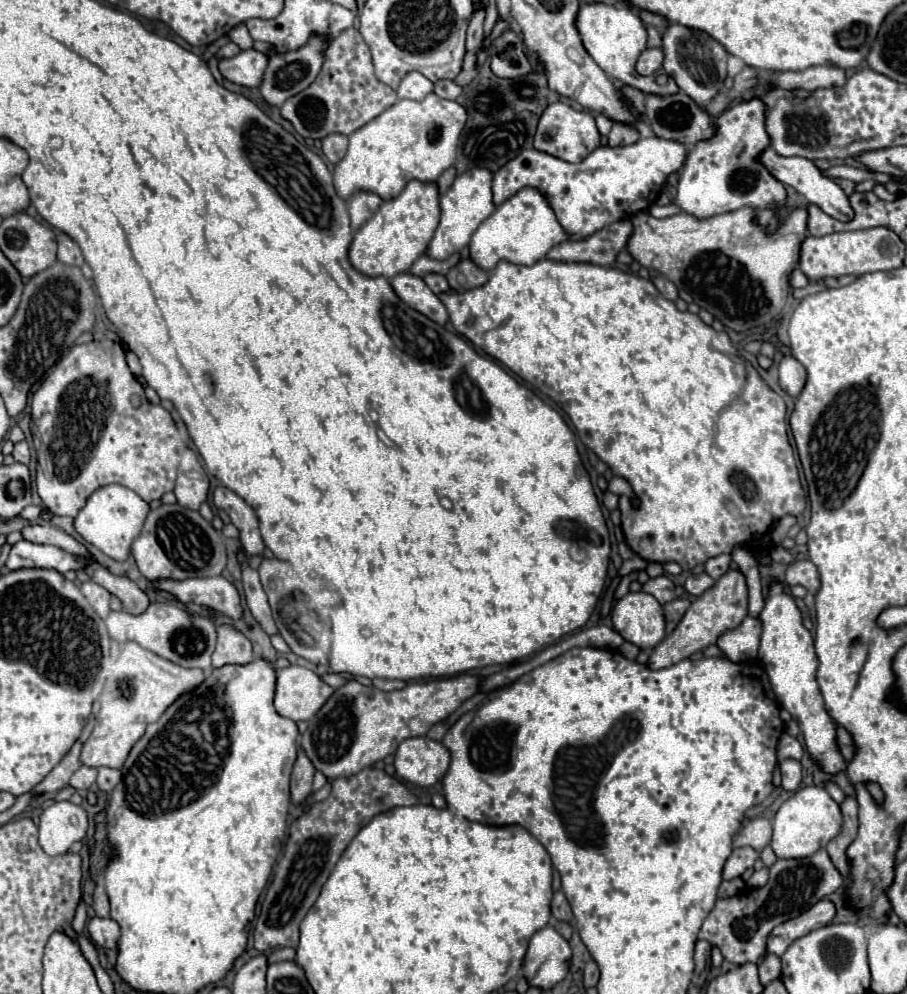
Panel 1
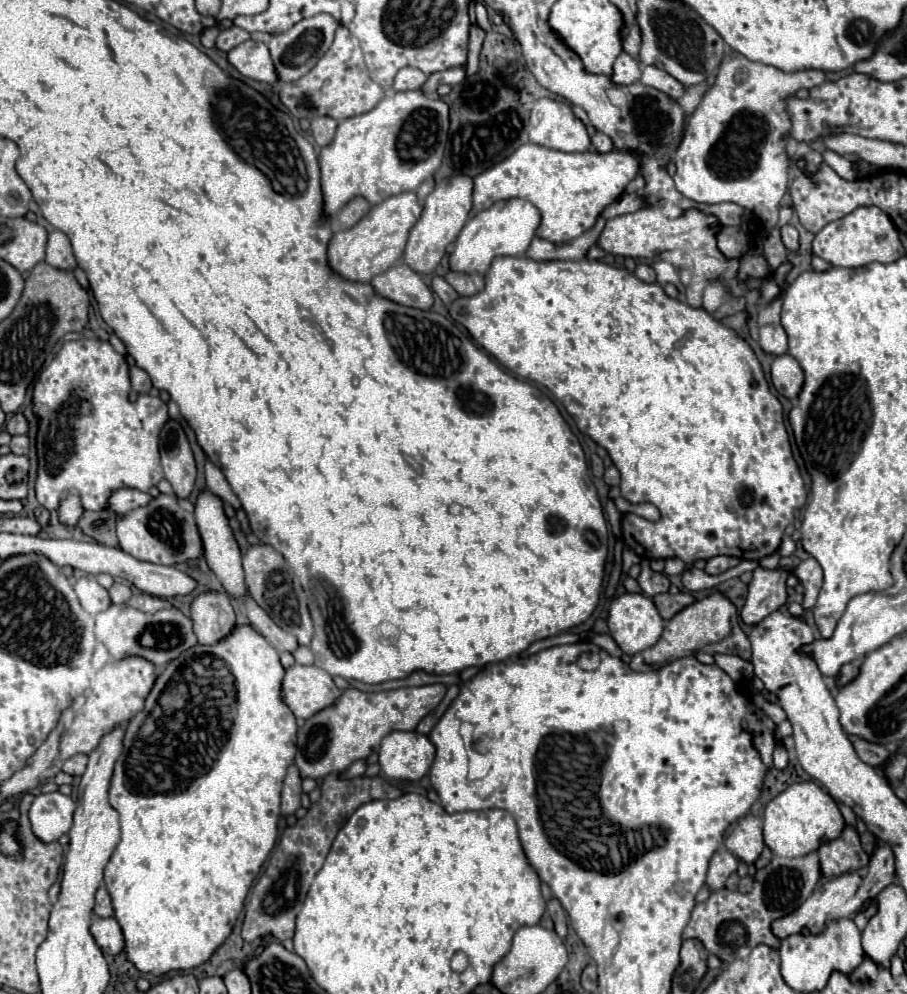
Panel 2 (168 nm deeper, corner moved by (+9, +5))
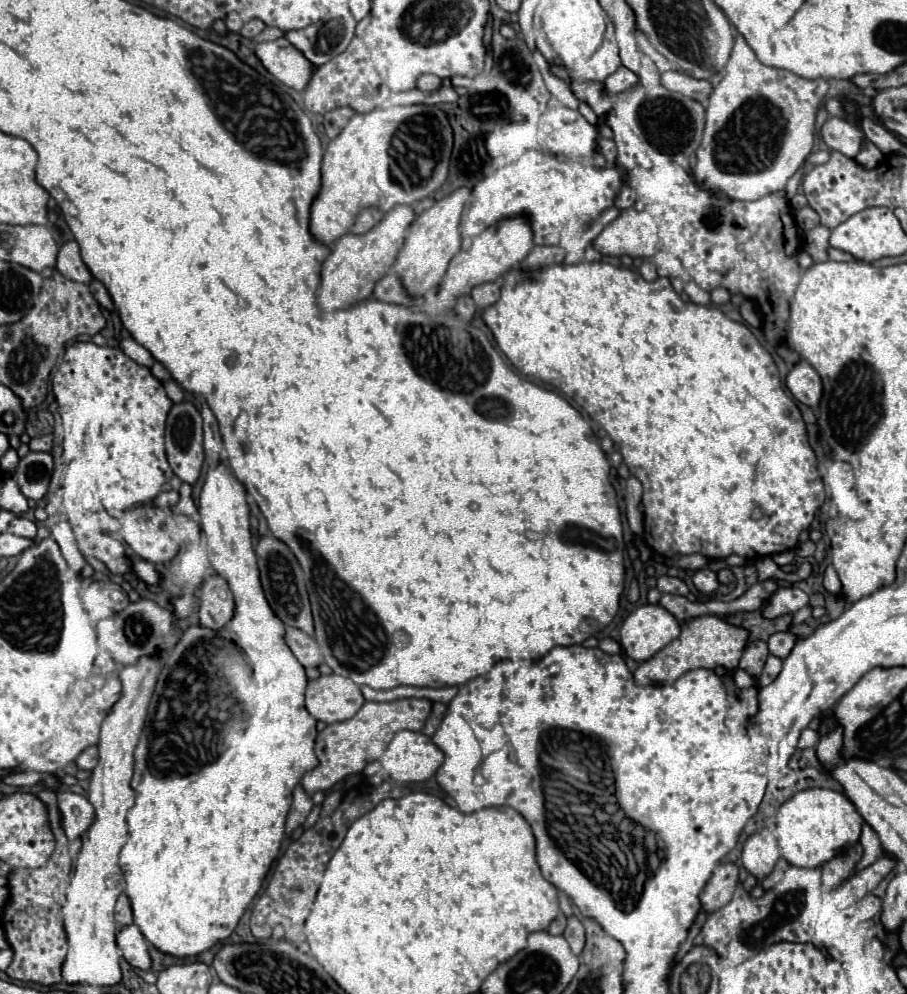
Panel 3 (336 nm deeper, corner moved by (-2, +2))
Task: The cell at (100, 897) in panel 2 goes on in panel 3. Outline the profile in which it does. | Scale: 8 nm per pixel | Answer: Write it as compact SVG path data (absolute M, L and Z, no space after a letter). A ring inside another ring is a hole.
M122 893L118 903L116 903L116 921L118 925L132 925L132 909L130 909L130 901L128 897Z

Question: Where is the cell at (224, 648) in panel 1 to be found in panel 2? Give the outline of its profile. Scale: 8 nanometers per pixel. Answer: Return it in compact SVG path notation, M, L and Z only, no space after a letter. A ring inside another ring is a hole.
M207 592L197 596L191 604L191 620L199 644L209 646L221 642L237 626L235 612L225 592Z

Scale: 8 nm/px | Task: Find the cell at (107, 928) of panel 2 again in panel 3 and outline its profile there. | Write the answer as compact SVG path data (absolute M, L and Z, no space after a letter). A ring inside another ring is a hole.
M128 925L118 931L118 945L122 949L124 959L132 967L138 967L144 971L152 967L152 957L148 953L148 941L144 939L142 931L136 925Z

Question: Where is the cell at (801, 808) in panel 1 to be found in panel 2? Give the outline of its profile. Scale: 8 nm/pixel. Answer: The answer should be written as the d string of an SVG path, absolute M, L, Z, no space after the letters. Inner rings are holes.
M797 782L775 796L763 812L763 834L765 844L777 856L803 856L821 846L825 840L841 836L845 820L837 808L837 802L815 782Z

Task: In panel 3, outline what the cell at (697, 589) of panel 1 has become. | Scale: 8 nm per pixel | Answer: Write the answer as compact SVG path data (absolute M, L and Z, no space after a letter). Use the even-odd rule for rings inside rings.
M704 567L704 569L696 571L694 577L692 577L692 583L700 593L714 593L716 587L718 587L716 573L710 567Z

